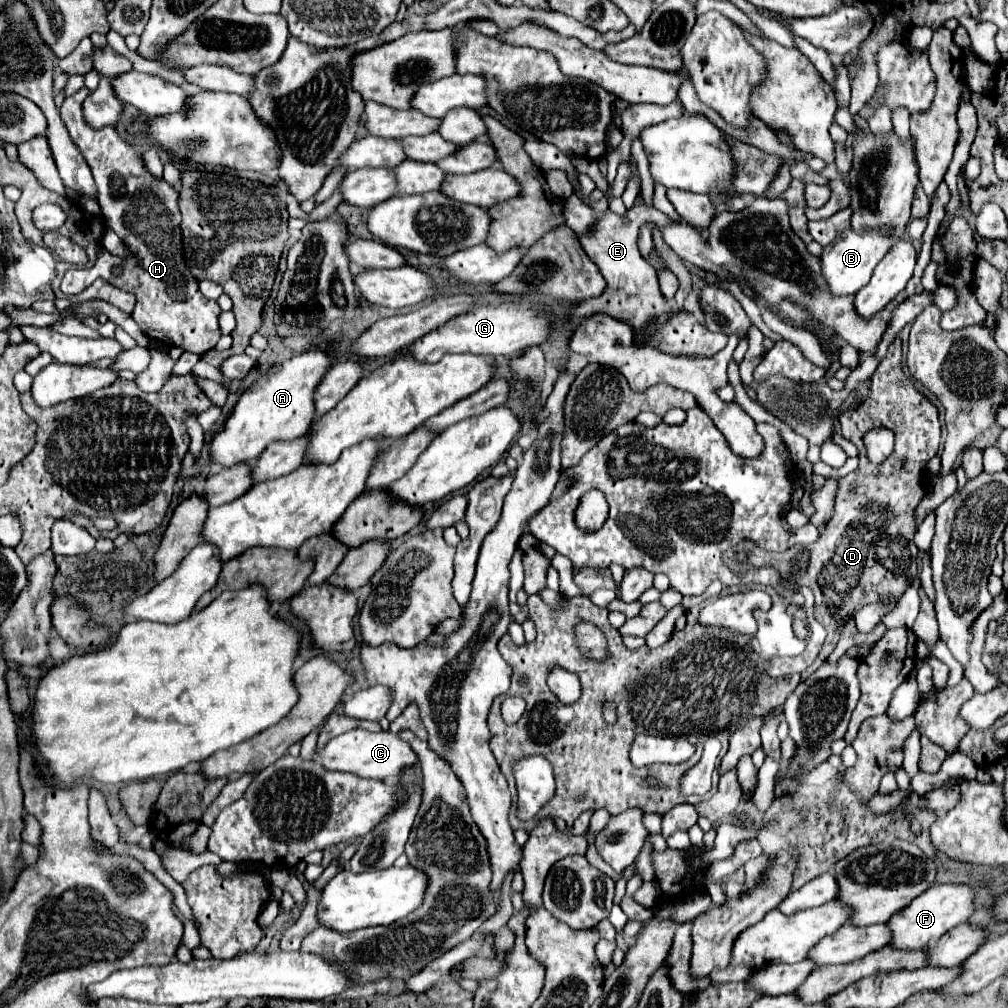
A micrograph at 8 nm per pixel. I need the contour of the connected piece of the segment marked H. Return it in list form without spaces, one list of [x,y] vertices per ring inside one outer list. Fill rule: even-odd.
[[[82,87],[74,95],[66,97],[60,107],[60,115],[70,131],[70,137],[80,147],[92,169],[106,225],[114,229],[114,233],[118,233],[118,237],[134,253],[126,261],[112,257],[108,251],[98,253],[92,279],[106,279],[114,287],[136,295],[132,319],[146,337],[168,347],[180,347],[182,351],[202,355],[222,337],[218,327],[220,307],[216,301],[208,301],[200,295],[196,279],[184,267],[180,211],[176,205],[178,191],[146,169],[142,151],[122,137],[114,125],[94,129],[86,123],[82,117],[82,103],[89,94],[90,91]],[[114,267],[122,267],[122,273],[114,275]]]

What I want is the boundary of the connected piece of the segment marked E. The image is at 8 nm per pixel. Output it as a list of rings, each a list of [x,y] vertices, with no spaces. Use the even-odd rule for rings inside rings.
[[[636,201],[634,207],[624,217],[620,217],[612,211],[606,211],[606,217],[596,223],[594,233],[584,235],[580,239],[582,249],[598,265],[608,287],[602,296],[572,306],[567,315],[568,321],[576,323],[577,319],[590,317],[594,313],[606,313],[618,321],[626,321],[638,333],[646,333],[648,327],[654,327],[658,323],[656,319],[662,319],[662,317],[670,319],[674,315],[674,309],[668,305],[668,301],[662,297],[662,293],[658,289],[658,277],[656,277],[654,267],[650,263],[646,263],[638,251],[638,231],[646,221],[656,226],[672,223],[672,219],[666,217],[662,211],[648,209],[644,203]]]

